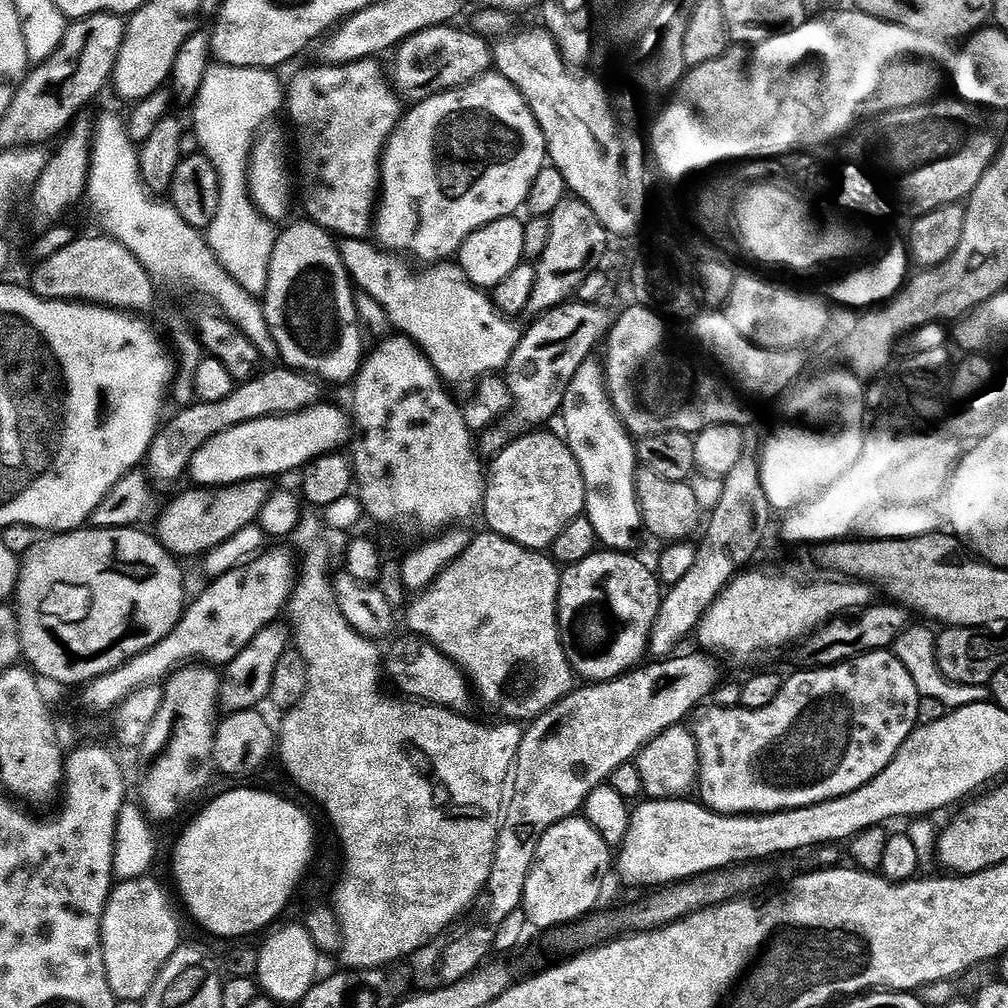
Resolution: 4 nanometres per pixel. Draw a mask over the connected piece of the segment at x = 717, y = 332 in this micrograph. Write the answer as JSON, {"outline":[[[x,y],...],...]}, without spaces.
{"outline":[[[635,307],[626,309],[617,320],[615,317],[606,337],[608,353],[602,363],[612,407],[633,437],[661,436],[667,432],[697,434],[716,425],[744,426],[756,404],[774,399],[779,392],[787,393],[805,375],[799,351],[761,348],[753,344],[734,330],[734,322],[730,322],[723,311],[708,310],[712,312],[698,317],[685,328],[671,328],[658,313],[651,312],[651,307]]]}

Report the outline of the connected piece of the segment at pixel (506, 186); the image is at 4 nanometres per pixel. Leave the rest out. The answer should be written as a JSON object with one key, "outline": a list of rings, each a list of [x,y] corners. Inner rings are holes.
{"outline":[[[485,74],[483,76],[479,76],[476,80],[472,80],[468,84],[461,85],[460,88],[451,88],[449,92],[439,92],[436,96],[431,96],[428,100],[421,100],[415,106],[409,108],[412,109],[410,109],[409,112],[407,109],[406,115],[399,121],[399,123],[397,123],[396,128],[393,129],[391,136],[388,138],[388,143],[384,145],[384,153],[382,155],[382,191],[379,193],[378,207],[374,212],[374,236],[376,232],[377,238],[380,239],[380,241],[378,241],[379,247],[387,250],[389,253],[401,254],[400,252],[409,252],[410,255],[417,256],[420,260],[428,260],[424,262],[444,262],[449,258],[455,257],[457,253],[459,253],[460,247],[464,244],[464,240],[470,234],[474,234],[482,226],[486,226],[495,220],[501,220],[507,216],[516,216],[517,213],[519,213],[519,208],[521,211],[521,209],[527,205],[528,195],[530,194],[530,186],[534,186],[534,178],[538,178],[538,174],[546,167],[546,161],[548,160],[548,143],[542,134],[542,130],[538,126],[538,122],[534,118],[534,114],[530,110],[530,106],[522,98],[520,91],[518,91],[518,89],[515,88],[515,86],[513,86],[506,77],[499,74]]]}

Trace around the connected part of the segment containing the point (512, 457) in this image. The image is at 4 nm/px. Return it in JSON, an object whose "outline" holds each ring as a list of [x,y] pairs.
{"outline":[[[534,432],[530,436],[520,436],[513,444],[508,444],[496,456],[496,461],[493,462],[492,468],[486,472],[486,487],[484,490],[484,502],[482,505],[482,516],[488,519],[487,527],[493,532],[497,532],[499,536],[504,536],[508,540],[512,540],[516,544],[520,544],[523,548],[533,550],[548,550],[552,544],[564,530],[566,530],[572,520],[578,519],[585,515],[586,509],[584,506],[584,479],[582,478],[582,470],[578,466],[578,462],[574,458],[572,451],[568,449],[567,443],[559,435],[551,436],[548,432]]]}

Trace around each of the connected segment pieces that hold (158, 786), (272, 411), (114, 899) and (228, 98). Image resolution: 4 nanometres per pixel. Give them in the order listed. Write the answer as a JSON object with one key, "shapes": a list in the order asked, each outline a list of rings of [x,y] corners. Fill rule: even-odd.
{"shapes":[[[[185,666],[168,677],[163,685],[164,697],[158,714],[154,714],[154,722],[150,722],[150,730],[146,730],[144,744],[152,752],[160,752],[160,757],[152,764],[148,772],[148,781],[144,784],[144,793],[138,798],[144,814],[153,825],[164,824],[172,820],[188,804],[191,796],[196,796],[214,777],[212,747],[216,737],[216,703],[221,703],[220,686],[222,676],[219,671],[208,666]]],[[[287,366],[272,368],[269,372],[261,371],[253,375],[245,384],[241,383],[230,394],[230,398],[222,398],[222,402],[189,403],[179,409],[180,413],[172,421],[165,423],[156,433],[148,448],[146,457],[146,476],[153,484],[172,484],[180,475],[185,475],[192,461],[192,453],[203,446],[211,436],[224,432],[239,424],[251,420],[261,420],[267,416],[293,416],[311,408],[321,399],[321,385],[311,375]]],[[[150,879],[120,880],[104,905],[100,941],[106,978],[117,1001],[145,1000],[158,974],[182,944],[180,924],[172,913],[172,904],[163,886]]],[[[217,63],[215,66],[209,67],[200,92],[194,97],[196,109],[192,112],[193,125],[191,124],[191,127],[200,143],[200,152],[208,157],[208,161],[214,166],[220,179],[220,205],[214,222],[206,230],[208,245],[212,247],[213,254],[226,270],[226,274],[230,274],[230,278],[234,278],[234,282],[238,282],[238,286],[242,286],[242,290],[255,296],[263,295],[268,288],[268,271],[278,232],[277,229],[272,229],[275,227],[261,216],[252,203],[248,191],[248,166],[252,155],[252,145],[261,135],[262,129],[265,127],[263,124],[279,108],[281,111],[286,100],[285,89],[282,84],[280,88],[280,80],[276,75],[275,71],[267,68],[235,68],[229,64]]]]}

